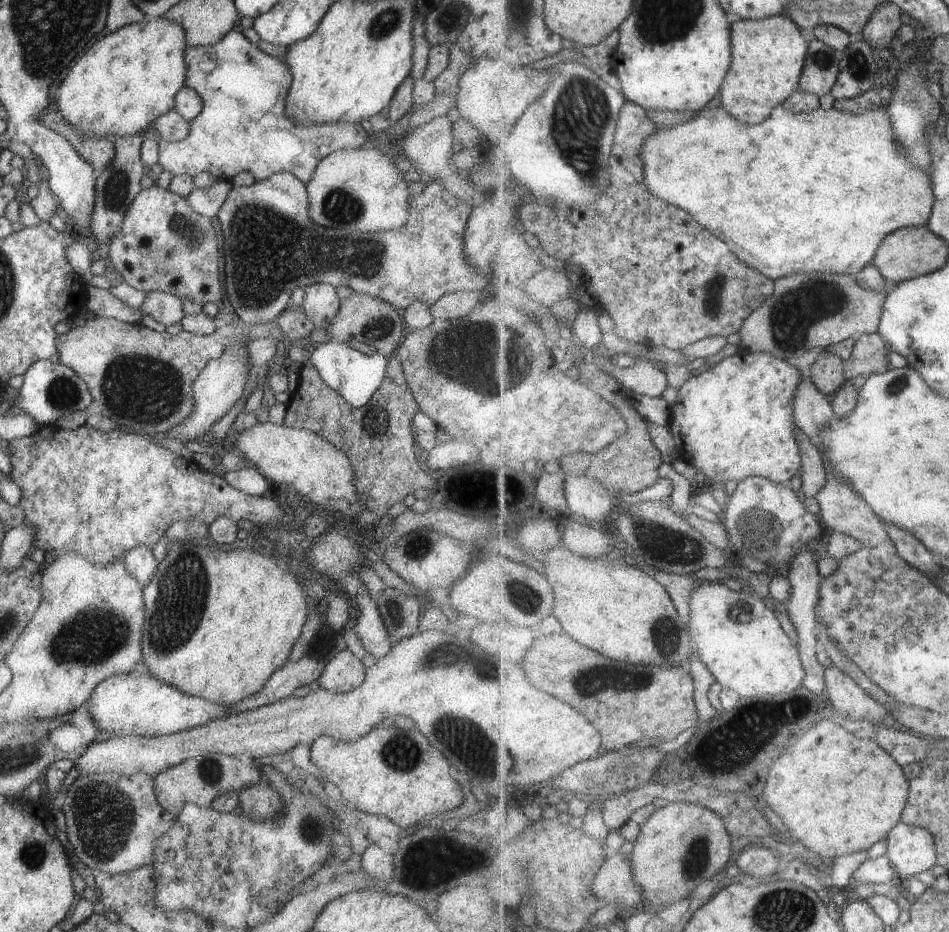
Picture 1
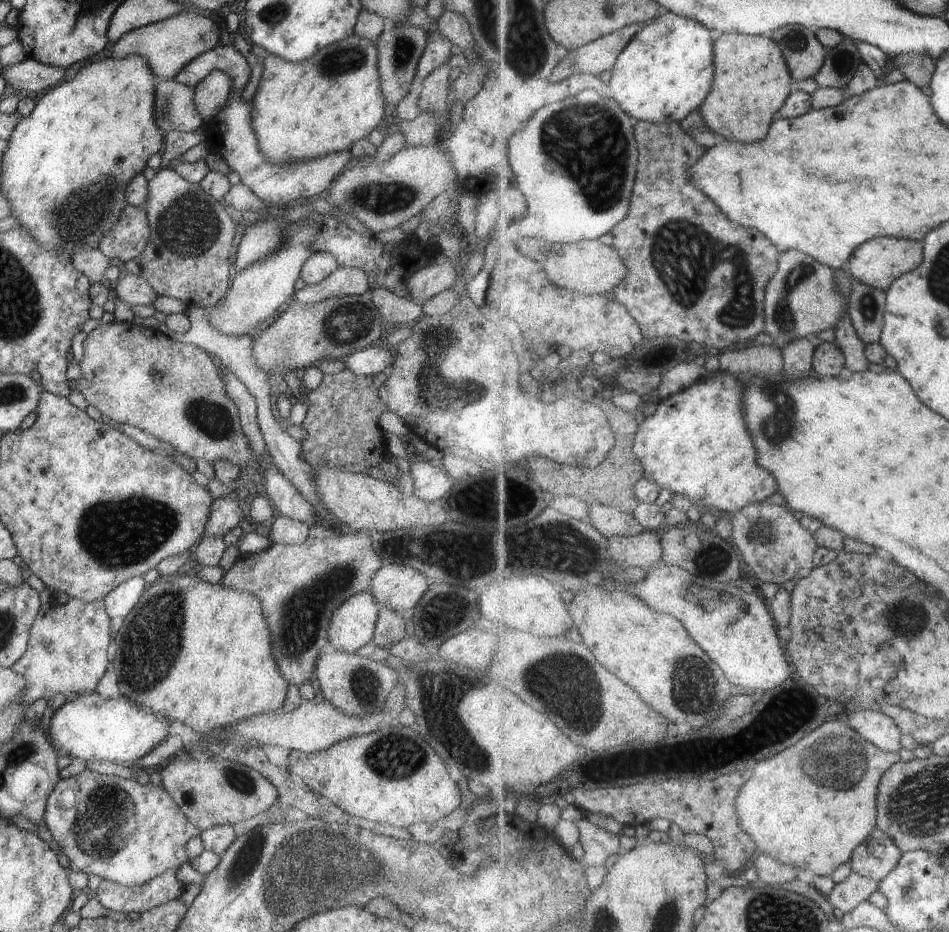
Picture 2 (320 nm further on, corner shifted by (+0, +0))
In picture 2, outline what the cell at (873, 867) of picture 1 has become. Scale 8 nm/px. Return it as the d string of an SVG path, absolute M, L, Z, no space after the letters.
M855 872L843 882L836 884L828 898L834 908L838 908L845 914L853 912L859 904L870 901L871 896L878 890L879 882Z

